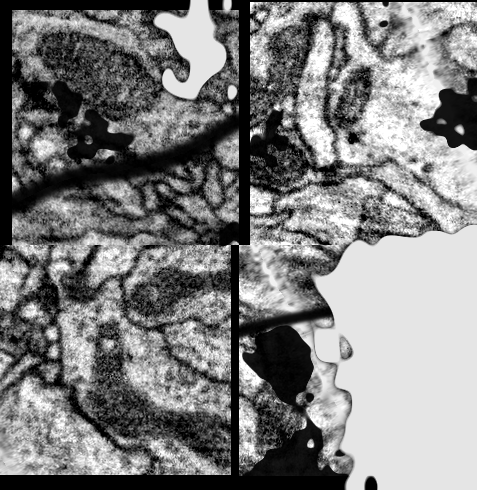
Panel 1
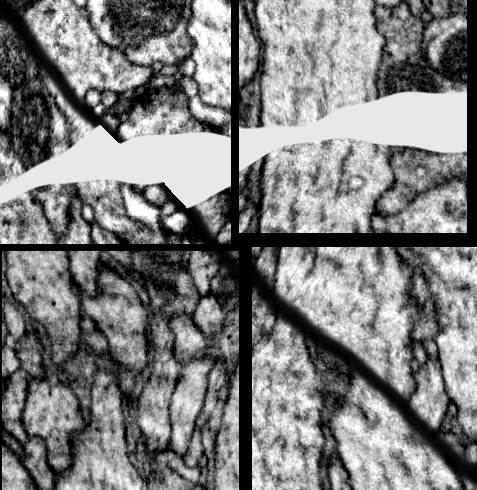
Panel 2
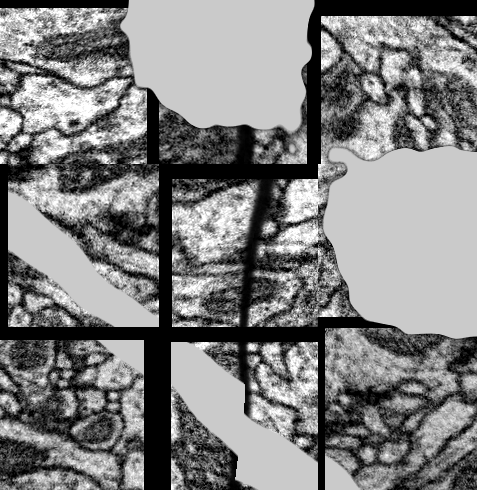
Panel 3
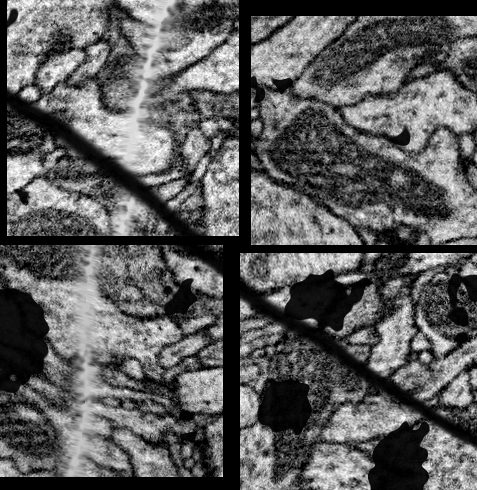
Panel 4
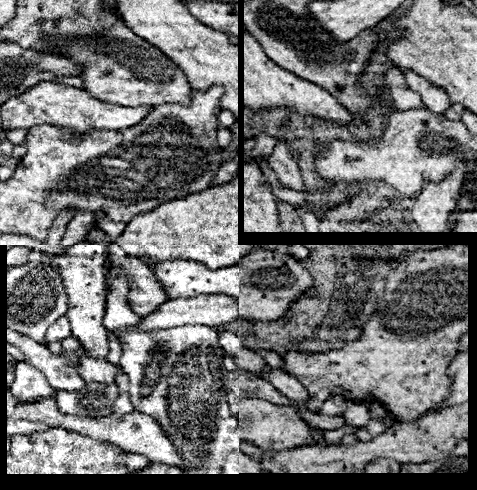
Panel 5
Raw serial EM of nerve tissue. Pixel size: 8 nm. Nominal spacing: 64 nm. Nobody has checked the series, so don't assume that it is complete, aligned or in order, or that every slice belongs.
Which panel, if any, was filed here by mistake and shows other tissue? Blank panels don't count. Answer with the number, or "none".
2

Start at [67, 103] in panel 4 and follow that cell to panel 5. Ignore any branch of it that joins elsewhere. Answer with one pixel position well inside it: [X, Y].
[419, 147]

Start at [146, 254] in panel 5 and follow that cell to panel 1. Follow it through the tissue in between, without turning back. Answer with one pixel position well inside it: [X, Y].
[49, 444]

